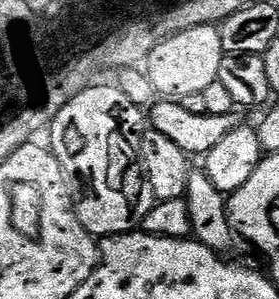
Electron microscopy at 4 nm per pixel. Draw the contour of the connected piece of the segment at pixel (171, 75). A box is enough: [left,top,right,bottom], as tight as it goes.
[144,25,223,99]

